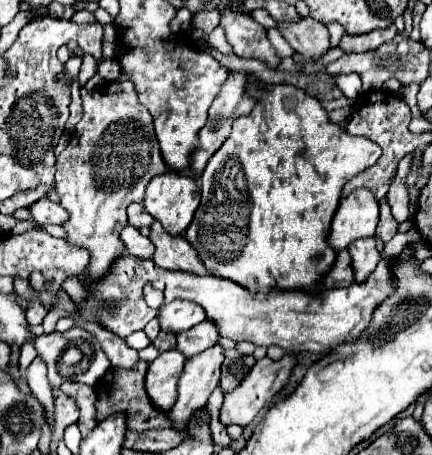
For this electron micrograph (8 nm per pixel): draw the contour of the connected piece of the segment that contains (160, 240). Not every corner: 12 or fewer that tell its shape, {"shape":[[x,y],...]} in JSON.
{"shape":[[153,222],[153,260],[165,270],[205,274],[197,252],[183,236]]}

